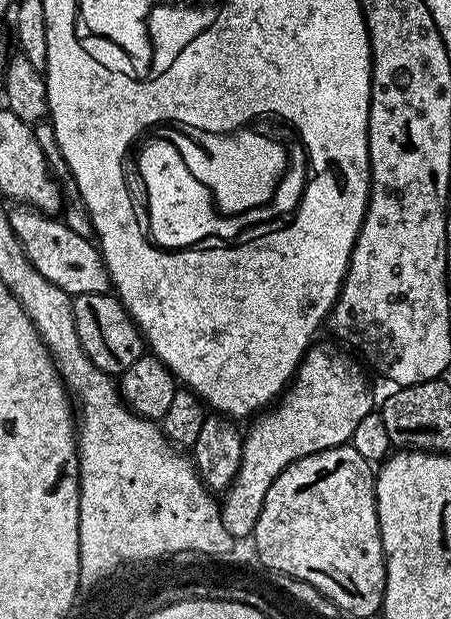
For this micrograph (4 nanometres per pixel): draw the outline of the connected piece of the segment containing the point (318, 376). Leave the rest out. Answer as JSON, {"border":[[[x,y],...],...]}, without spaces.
{"border":[[[310,345],[301,357],[297,373],[285,387],[284,394],[264,412],[258,413],[248,423],[249,431],[244,431],[239,472],[219,502],[223,528],[231,532],[234,540],[248,539],[252,535],[259,512],[263,512],[267,488],[275,484],[277,477],[292,462],[327,448],[346,445],[359,420],[374,409],[375,400],[373,404],[369,382],[361,371],[362,363],[340,345],[317,345]]]}

